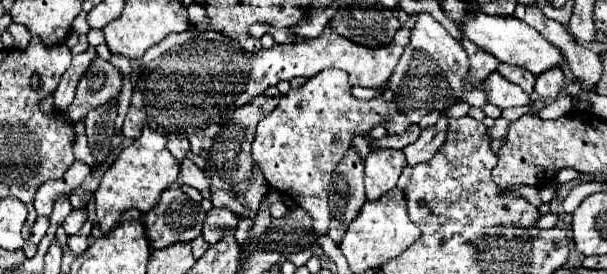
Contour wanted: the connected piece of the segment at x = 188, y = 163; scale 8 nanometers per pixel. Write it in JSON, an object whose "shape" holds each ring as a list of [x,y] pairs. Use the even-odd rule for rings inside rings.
{"shape":[[[184,158],[184,160],[180,162],[180,178],[182,178],[184,184],[194,186],[196,190],[200,190],[202,198],[210,198],[210,188],[212,188],[210,178],[208,178],[192,160]]]}

